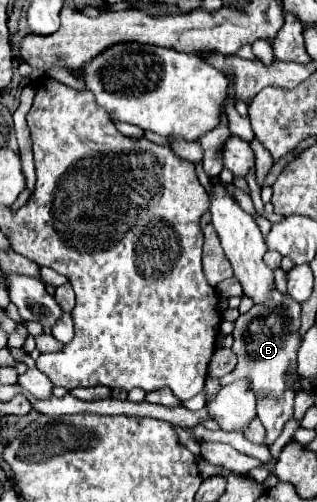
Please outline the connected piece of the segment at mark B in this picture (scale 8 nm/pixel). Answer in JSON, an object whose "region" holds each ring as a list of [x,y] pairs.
{"region":[[[274,291],[270,303],[254,305],[248,313],[236,319],[234,329],[234,345],[232,351],[238,355],[238,365],[232,373],[222,377],[222,385],[248,377],[252,379],[254,393],[258,397],[258,417],[266,429],[266,439],[262,445],[270,447],[282,433],[286,421],[292,419],[292,405],[294,405],[294,389],[292,383],[296,379],[296,353],[300,347],[298,339],[300,327],[300,303]]]}

